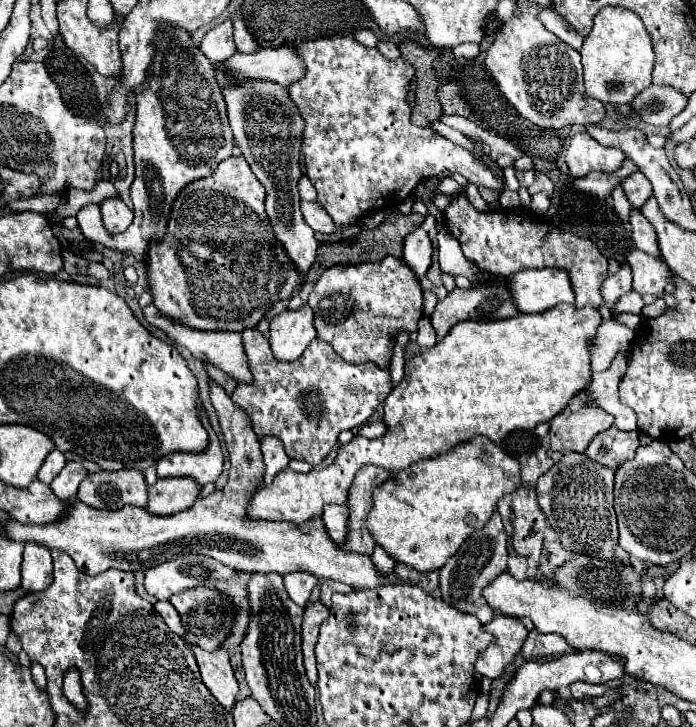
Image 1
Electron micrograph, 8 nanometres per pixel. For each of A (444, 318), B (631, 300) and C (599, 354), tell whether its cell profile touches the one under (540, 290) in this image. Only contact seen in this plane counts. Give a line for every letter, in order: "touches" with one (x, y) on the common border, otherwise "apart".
A: touches (512, 296)
B: apart
C: apart

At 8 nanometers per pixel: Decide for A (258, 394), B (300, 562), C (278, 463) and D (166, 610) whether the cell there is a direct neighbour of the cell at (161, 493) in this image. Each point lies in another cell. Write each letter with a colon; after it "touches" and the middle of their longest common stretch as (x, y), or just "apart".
A: apart
B: touches (172, 513)
C: apart
D: apart

